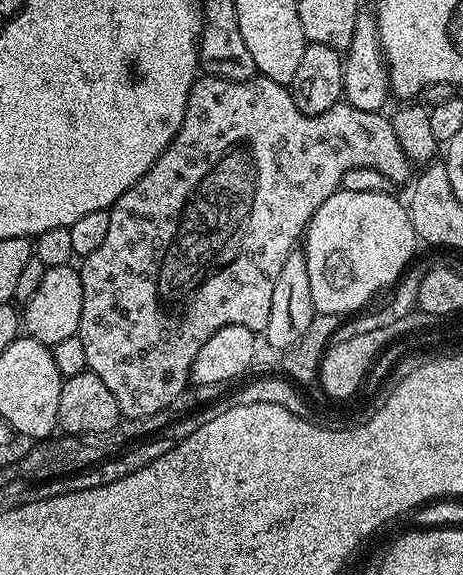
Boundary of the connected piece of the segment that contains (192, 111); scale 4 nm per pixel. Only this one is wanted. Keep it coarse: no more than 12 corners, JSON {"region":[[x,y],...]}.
{"region":[[197,76],[78,265],[87,372],[173,408],[350,167],[383,112]]}

